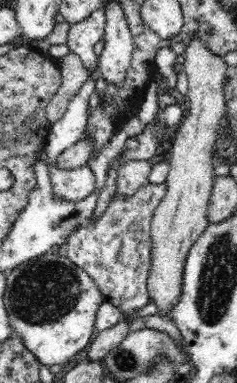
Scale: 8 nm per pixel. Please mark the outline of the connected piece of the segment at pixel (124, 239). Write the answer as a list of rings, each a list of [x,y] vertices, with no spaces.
[[[162,182],[140,188],[135,194],[122,197],[116,192],[106,210],[96,219],[90,219],[82,227],[72,231],[67,238],[63,253],[94,279],[106,301],[117,306],[124,320],[151,302],[147,278],[151,269],[151,218],[155,208],[168,190]]]

